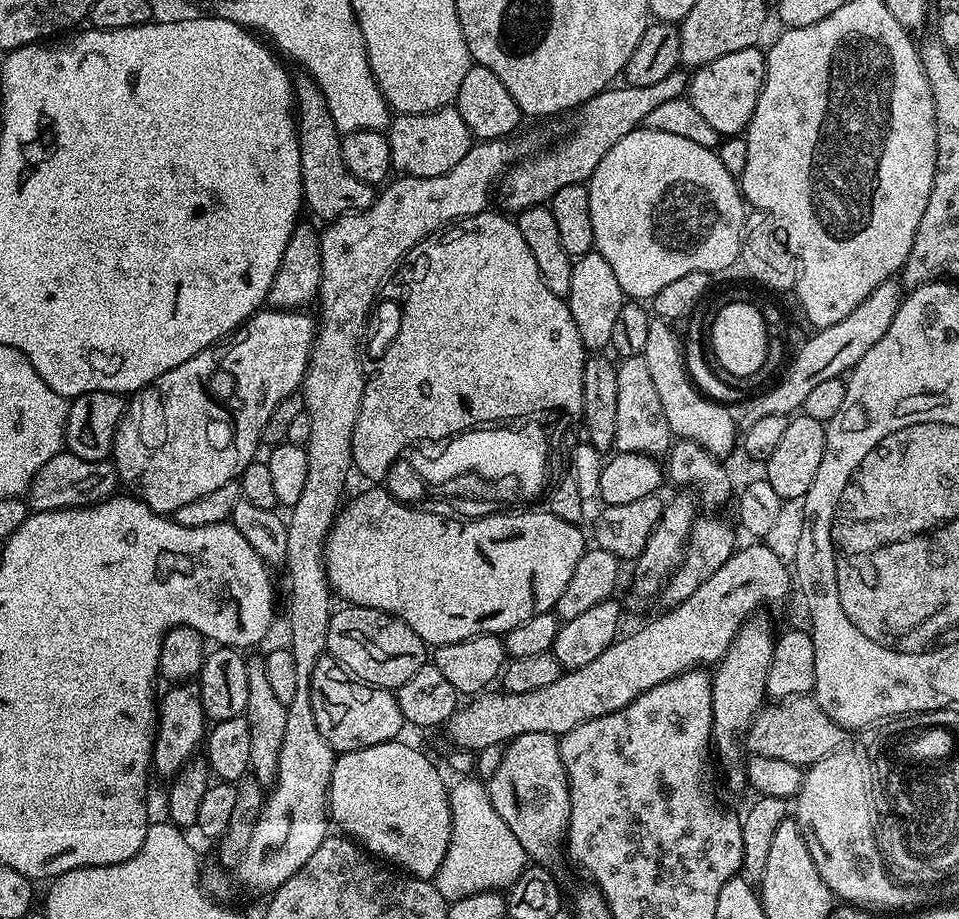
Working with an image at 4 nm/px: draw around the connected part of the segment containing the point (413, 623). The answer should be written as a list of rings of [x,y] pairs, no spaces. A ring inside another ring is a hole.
[[[368,486],[365,492],[360,492],[352,501],[349,499],[347,503],[341,507],[335,522],[332,524],[331,530],[328,532],[327,538],[324,539],[324,573],[328,576],[328,587],[332,589],[337,597],[340,596],[349,605],[358,608],[377,608],[383,612],[389,612],[392,616],[398,617],[402,622],[406,622],[406,626],[410,626],[410,630],[414,630],[414,634],[418,634],[418,638],[424,640],[425,645],[439,646],[442,644],[453,644],[454,642],[462,642],[469,640],[475,636],[494,636],[509,632],[514,626],[518,626],[522,622],[526,622],[526,618],[534,618],[543,612],[551,612],[556,607],[558,598],[562,598],[562,590],[566,590],[567,583],[570,582],[571,575],[574,574],[574,566],[578,566],[578,558],[582,558],[582,554],[586,551],[586,543],[584,544],[584,536],[580,533],[582,530],[580,524],[571,524],[570,522],[562,522],[562,518],[554,518],[554,514],[550,514],[547,510],[540,512],[528,512],[532,510],[516,510],[513,516],[480,516],[477,520],[455,520],[452,516],[443,516],[440,512],[427,512],[426,509],[420,508],[424,506],[413,506],[411,503],[396,499],[387,487],[384,486]]]

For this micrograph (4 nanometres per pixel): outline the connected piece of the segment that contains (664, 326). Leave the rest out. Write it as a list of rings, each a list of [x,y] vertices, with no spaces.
[[[653,318],[650,322],[650,331],[648,331],[647,337],[646,337],[646,346],[644,347],[644,354],[643,356],[646,358],[646,366],[650,369],[650,375],[654,377],[654,387],[658,390],[658,398],[662,401],[662,414],[666,414],[666,422],[670,426],[670,430],[672,431],[673,437],[679,438],[681,440],[692,440],[695,444],[698,446],[702,446],[704,449],[707,450],[707,452],[710,453],[710,455],[717,457],[717,458],[725,458],[724,456],[728,456],[732,452],[732,447],[737,447],[738,444],[738,430],[736,434],[736,424],[738,428],[738,420],[736,417],[736,420],[734,417],[731,416],[730,413],[727,412],[725,405],[723,403],[717,402],[707,396],[704,395],[703,392],[700,391],[699,388],[696,387],[695,384],[692,382],[692,377],[688,374],[688,367],[684,364],[684,346],[682,343],[682,336],[681,333],[678,331],[675,332],[673,325],[669,323],[667,320],[658,320]]]

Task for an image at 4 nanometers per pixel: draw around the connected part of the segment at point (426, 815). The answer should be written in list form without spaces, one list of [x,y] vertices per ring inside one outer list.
[[[395,739],[337,755],[328,783],[330,820],[373,857],[418,880],[432,880],[450,847],[450,788],[426,753],[400,743]]]

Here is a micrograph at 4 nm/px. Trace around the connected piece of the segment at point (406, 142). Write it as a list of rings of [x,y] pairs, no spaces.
[[[455,106],[439,108],[426,114],[406,114],[405,116],[393,115],[391,124],[386,129],[386,135],[390,142],[390,158],[392,167],[397,173],[418,178],[434,178],[438,174],[446,174],[450,166],[458,166],[462,158],[472,149],[474,137],[466,122],[462,122],[462,114],[458,114]]]

